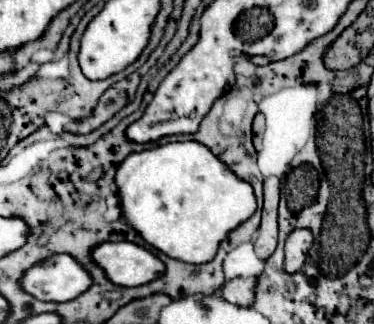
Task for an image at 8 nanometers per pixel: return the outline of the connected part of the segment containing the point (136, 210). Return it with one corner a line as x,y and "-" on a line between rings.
198,141
166,143
140,153
130,153
116,171
116,185
124,219
158,251
194,265
212,261
228,233
236,229
236,225
248,221
258,207
252,185
236,177
236,173
232,173
206,145
200,145

